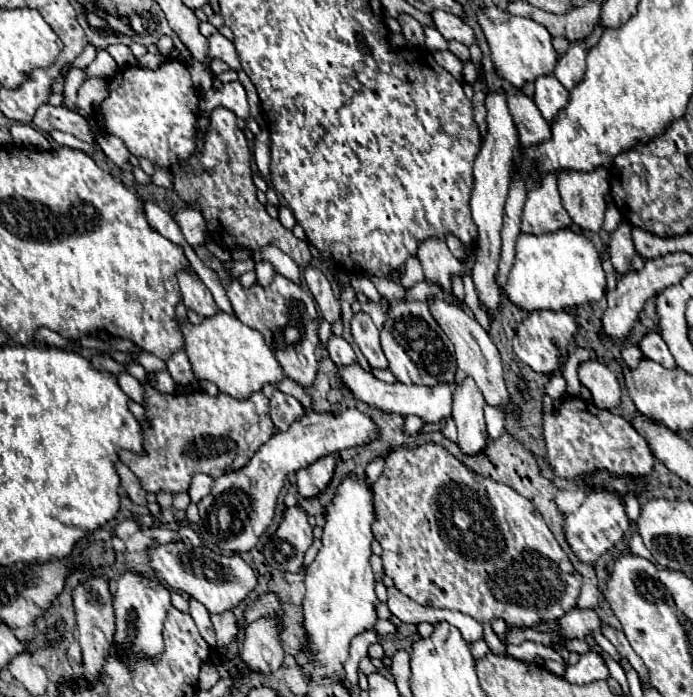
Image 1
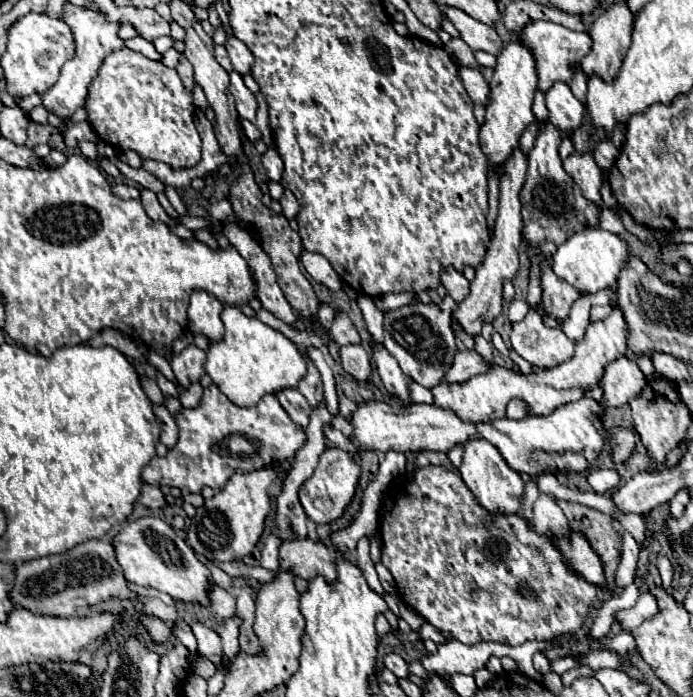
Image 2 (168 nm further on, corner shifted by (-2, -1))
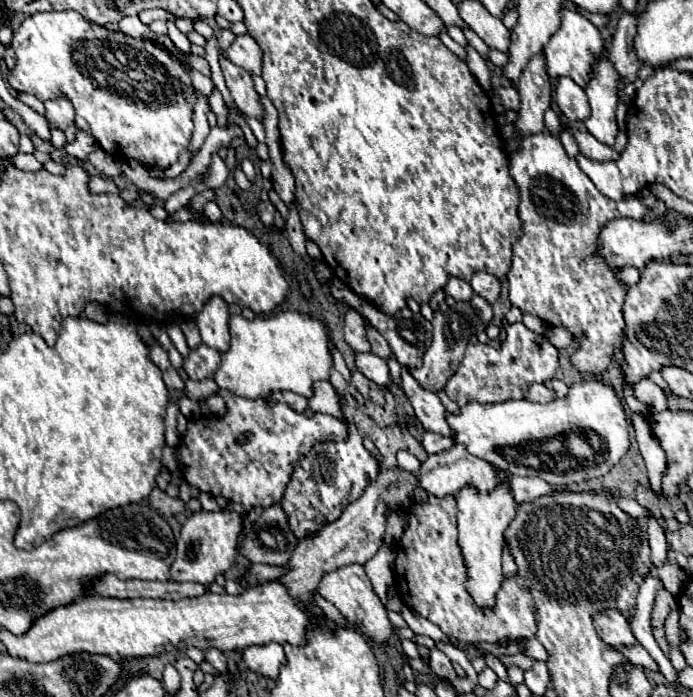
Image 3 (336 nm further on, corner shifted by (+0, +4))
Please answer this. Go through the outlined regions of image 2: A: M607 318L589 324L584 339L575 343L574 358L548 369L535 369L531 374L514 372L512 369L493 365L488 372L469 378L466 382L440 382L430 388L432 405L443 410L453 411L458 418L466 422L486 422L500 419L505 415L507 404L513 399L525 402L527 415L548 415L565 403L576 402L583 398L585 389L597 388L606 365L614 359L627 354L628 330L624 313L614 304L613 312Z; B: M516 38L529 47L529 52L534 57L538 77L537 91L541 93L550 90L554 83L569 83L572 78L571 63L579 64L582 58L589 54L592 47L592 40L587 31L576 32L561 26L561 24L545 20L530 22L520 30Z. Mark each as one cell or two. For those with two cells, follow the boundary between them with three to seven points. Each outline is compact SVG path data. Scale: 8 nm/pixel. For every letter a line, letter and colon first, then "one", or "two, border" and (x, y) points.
A: one
B: one

